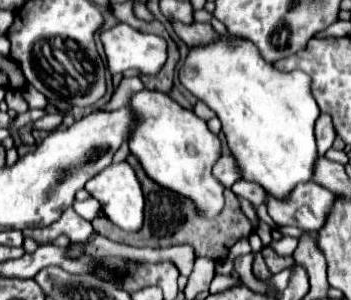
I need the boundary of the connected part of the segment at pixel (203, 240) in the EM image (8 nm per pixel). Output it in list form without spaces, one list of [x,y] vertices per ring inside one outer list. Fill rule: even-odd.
[[[154,181],[150,185],[142,185],[142,189],[144,189],[144,195],[148,199],[148,211],[146,211],[142,231],[138,231],[138,233],[120,231],[106,217],[98,217],[98,219],[92,221],[94,231],[108,237],[110,241],[126,243],[126,245],[132,245],[132,247],[172,247],[172,245],[188,243],[188,245],[194,247],[196,257],[208,257],[208,259],[214,259],[214,261],[226,259],[230,247],[236,241],[240,241],[242,237],[250,237],[250,233],[254,231],[250,219],[240,209],[238,197],[230,189],[226,189],[226,207],[214,223],[210,223],[206,219],[198,219],[198,213],[194,211],[194,205],[190,201],[182,199],[180,195],[174,195],[172,191],[166,191],[164,187],[160,187]]]

